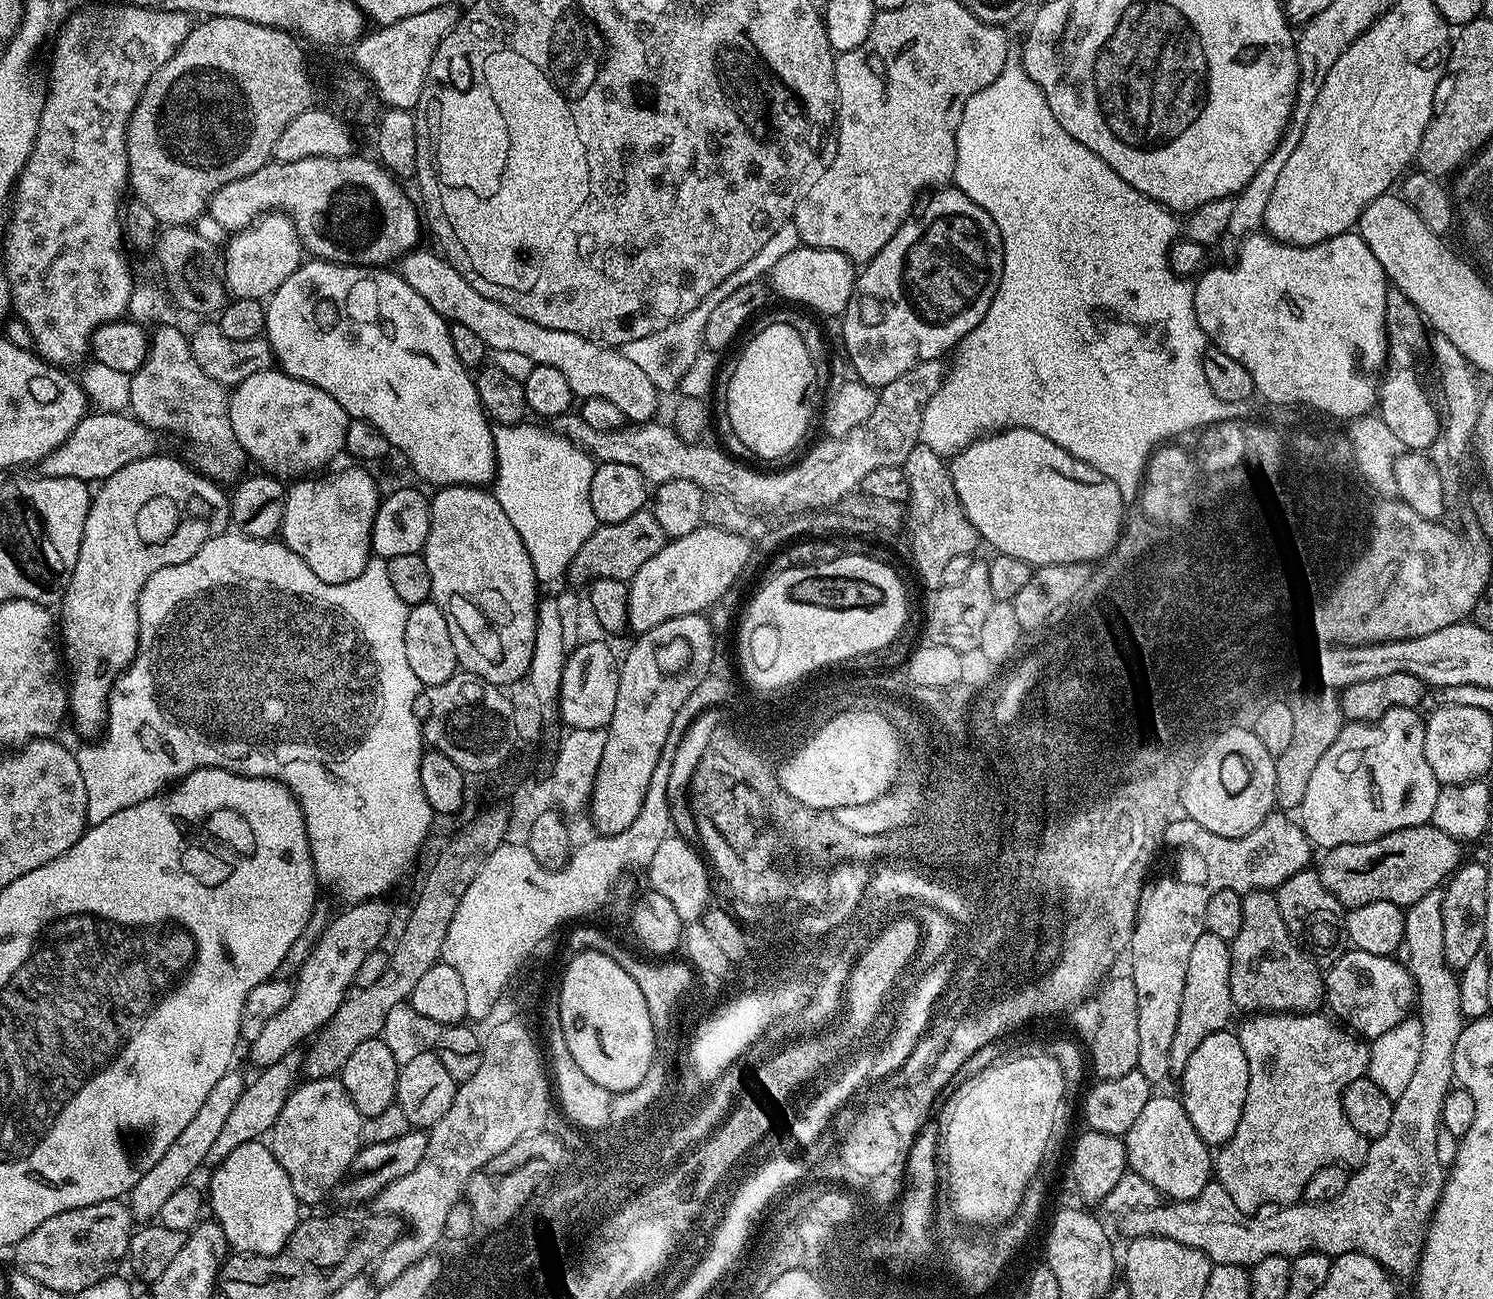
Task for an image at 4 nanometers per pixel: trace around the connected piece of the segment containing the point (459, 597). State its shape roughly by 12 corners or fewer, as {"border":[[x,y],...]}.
{"border":[[437,487],[422,555],[457,665],[532,665],[538,581],[491,491]]}

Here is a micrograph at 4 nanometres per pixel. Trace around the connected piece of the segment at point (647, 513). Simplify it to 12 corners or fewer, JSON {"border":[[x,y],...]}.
{"border":[[652,510],[600,524],[567,579],[628,582],[665,546]]}

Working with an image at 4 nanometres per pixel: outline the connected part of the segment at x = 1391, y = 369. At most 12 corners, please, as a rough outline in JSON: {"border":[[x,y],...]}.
{"border":[[1386,298],[1388,363],[1378,415],[1408,450],[1442,436],[1442,412],[1416,373],[1426,321]]}

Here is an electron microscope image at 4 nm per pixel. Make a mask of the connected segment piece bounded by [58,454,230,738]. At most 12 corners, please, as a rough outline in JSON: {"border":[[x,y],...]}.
{"border":[[157,454],[103,481],[58,612],[68,711],[96,738],[158,570],[229,527]]}

